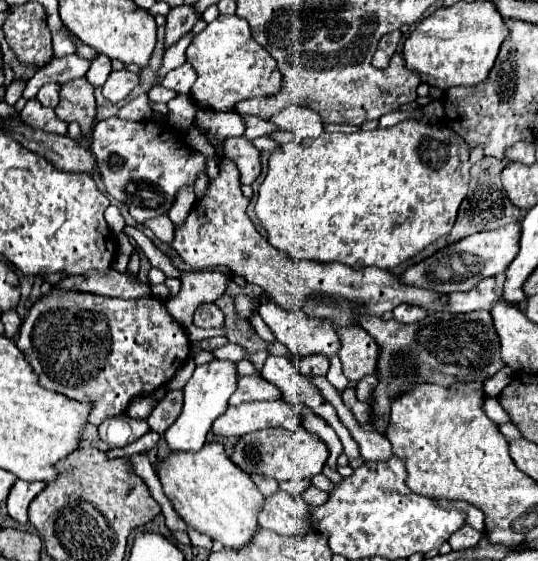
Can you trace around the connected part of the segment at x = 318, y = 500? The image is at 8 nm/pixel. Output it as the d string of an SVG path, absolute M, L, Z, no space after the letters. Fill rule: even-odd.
M308 487L304 493L298 495L298 499L302 499L304 503L316 507L316 505L322 505L322 503L328 499L328 493L324 493L324 491L316 489L316 487Z

